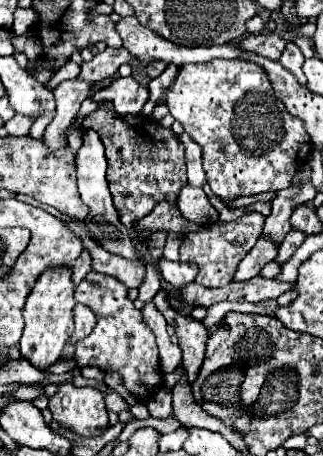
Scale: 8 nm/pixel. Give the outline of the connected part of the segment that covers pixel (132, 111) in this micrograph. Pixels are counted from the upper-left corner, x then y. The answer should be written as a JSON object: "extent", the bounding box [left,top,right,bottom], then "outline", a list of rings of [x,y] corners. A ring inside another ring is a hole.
{"extent":[92,77,148,115],"outline":[[[120,77],[106,89],[100,89],[92,95],[94,101],[110,101],[118,115],[138,115],[148,97],[148,89],[138,85],[132,77]]]}

